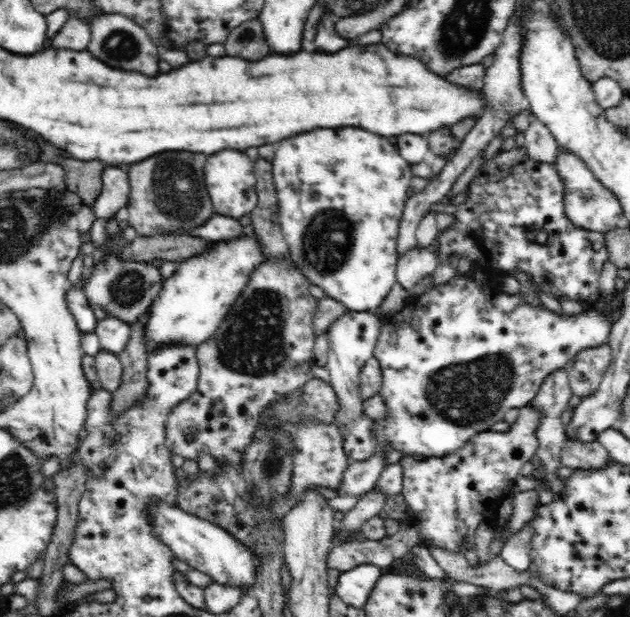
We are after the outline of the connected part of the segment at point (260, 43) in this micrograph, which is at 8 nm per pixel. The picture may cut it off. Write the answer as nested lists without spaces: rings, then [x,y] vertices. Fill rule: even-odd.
[[[258,17],[248,19],[229,31],[228,37],[225,39],[225,48],[226,53],[230,56],[252,61],[258,61],[271,53]]]

